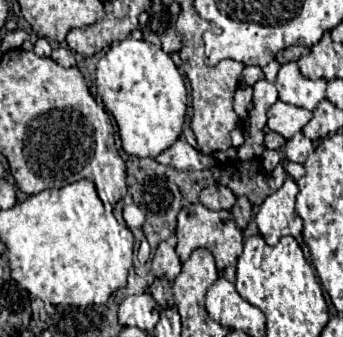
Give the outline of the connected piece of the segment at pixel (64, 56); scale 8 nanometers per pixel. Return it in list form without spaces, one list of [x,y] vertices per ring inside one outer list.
[[[66,47],[54,49],[54,51],[52,51],[52,59],[54,59],[58,65],[62,65],[62,67],[74,67],[74,65],[76,65],[74,55],[72,55]]]

